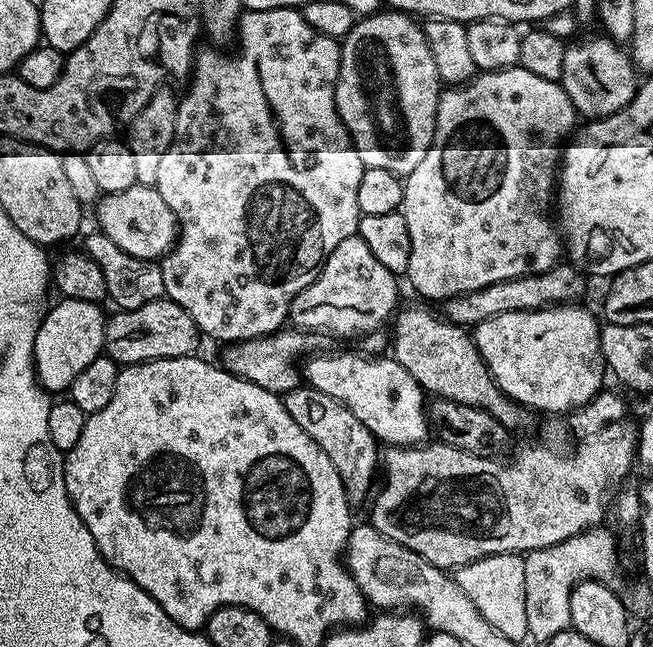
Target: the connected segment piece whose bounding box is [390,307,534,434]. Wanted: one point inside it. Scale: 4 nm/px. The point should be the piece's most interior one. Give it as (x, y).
(441, 356)

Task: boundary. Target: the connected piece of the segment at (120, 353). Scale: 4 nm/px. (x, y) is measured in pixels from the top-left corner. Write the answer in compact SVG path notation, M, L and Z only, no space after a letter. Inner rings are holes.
M170 299L155 300L146 302L146 306L138 306L138 310L116 310L107 317L104 325L104 352L111 360L123 366L126 364L141 364L151 360L161 360L162 358L178 358L179 356L190 356L197 351L202 334L196 328L194 318L182 310Z

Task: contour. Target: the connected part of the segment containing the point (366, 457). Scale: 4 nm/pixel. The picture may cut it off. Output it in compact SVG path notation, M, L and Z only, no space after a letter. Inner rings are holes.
M297 386L283 393L282 399L290 418L294 418L294 422L298 422L298 426L302 426L318 446L322 446L326 458L334 462L334 470L338 470L342 478L349 501L356 506L364 499L365 503L373 491L372 483L375 480L377 483L378 469L382 464L382 448L376 436L370 434L370 430L366 430L366 426L362 426L362 422L358 422L342 402L338 402L338 398L330 398L330 394L322 394L322 390Z

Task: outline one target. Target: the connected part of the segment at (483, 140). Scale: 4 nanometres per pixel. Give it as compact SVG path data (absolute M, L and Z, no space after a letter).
M519 66L503 68L497 72L480 72L467 84L448 86L441 91L432 145L430 150L426 150L426 158L422 158L422 163L408 176L403 177L404 193L398 209L406 218L406 226L410 230L410 266L406 280L412 283L412 288L418 295L425 296L428 300L443 302L451 296L461 296L467 292L482 290L486 286L494 286L494 282L506 282L549 272L561 263L562 233L553 213L551 216L548 211L553 211L554 208L554 193L558 188L558 173L562 163L562 145L573 135L577 127L576 120L578 121L577 110L560 83L538 78L538 74L530 74L530 70Z

